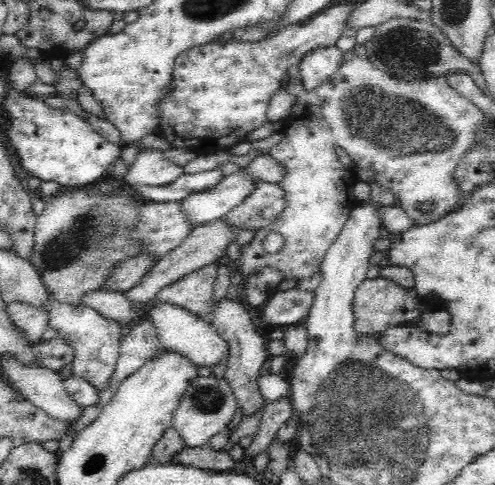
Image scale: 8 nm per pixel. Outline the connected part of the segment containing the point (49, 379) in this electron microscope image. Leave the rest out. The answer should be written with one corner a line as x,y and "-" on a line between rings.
12,358
8,362
4,362
4,374
12,380
24,398
27,398
34,406
43,410
50,417
55,418
57,421
64,422
65,424
74,425
80,416
82,416
83,408
66,392
62,378
56,371
49,370
44,367
43,369
25,368

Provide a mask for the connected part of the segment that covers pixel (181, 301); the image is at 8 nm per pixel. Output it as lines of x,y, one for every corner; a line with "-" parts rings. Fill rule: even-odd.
210,263
198,270
189,271
157,291
156,298
150,300
147,307
152,308
158,302
164,302
208,319
214,305
214,284
218,268
216,263

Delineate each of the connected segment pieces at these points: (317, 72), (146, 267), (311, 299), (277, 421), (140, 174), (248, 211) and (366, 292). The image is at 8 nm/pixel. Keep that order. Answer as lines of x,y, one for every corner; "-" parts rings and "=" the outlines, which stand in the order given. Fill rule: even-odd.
336,45
312,50
300,61
299,72
303,88
309,91
324,84
342,64
343,52
=
140,254
128,258
111,273
104,282
106,291
124,292
139,284
142,277
151,272
159,256
=
298,287
278,291
254,317
254,325
260,332
286,325
296,325
306,320
315,302
315,291
=
280,398
276,402
266,402
258,432
253,441
244,445
244,455
254,458
257,454
265,452
269,445
275,440
278,431
290,418
296,415
293,410
291,399
=
158,149
140,150
122,180
131,186
166,186
182,174
182,167
163,157
=
258,182
254,190
228,214
222,217
226,225
234,225
236,230
256,232
274,219
286,206
286,191
278,183
=
376,277
364,279
354,291
352,311
356,322
353,330
362,337
378,340
378,334
388,328
406,327
408,322
424,312
424,300
416,293
414,287
404,288
387,278

